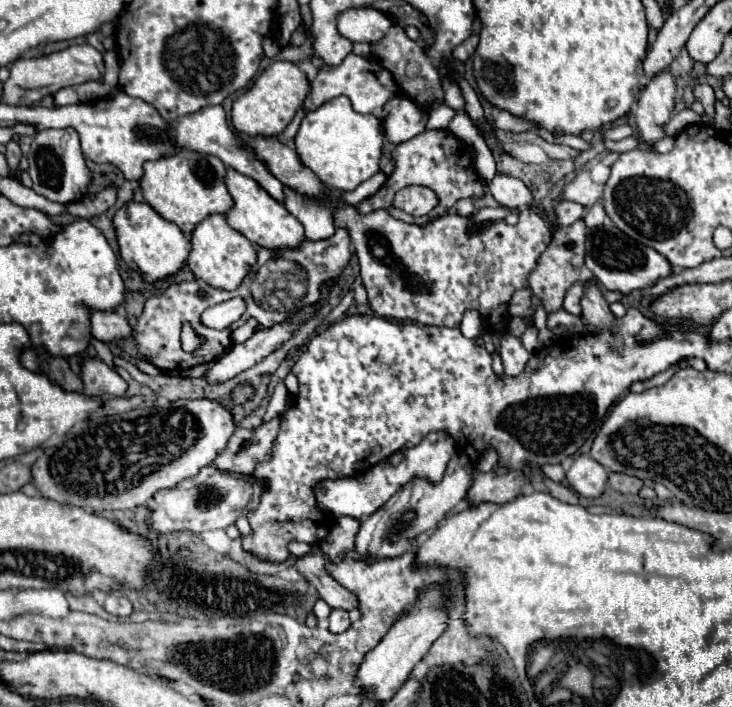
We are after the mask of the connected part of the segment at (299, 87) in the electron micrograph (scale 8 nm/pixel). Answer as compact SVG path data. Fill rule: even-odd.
M276 60L242 96L234 100L232 124L238 132L248 136L278 136L292 122L294 114L302 106L308 92L310 92L310 82L306 74L294 62Z

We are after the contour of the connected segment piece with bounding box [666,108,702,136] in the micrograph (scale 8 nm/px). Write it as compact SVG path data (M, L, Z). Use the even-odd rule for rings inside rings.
M686 108L686 110L678 112L678 114L674 114L672 120L666 124L666 136L676 136L676 134L680 134L686 126L690 126L690 124L700 124L700 122L702 122L700 114L696 114L692 108Z

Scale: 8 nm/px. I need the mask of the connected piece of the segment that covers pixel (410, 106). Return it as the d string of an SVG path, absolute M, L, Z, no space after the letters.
M398 96L390 104L390 114L384 118L384 134L390 142L406 142L426 130L428 112L424 112L414 100Z

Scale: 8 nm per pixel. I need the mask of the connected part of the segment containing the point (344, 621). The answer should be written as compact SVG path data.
M336 608L336 610L330 612L328 622L330 622L330 626L328 626L330 632L336 632L336 634L344 632L350 626L350 612L342 610L342 608Z

